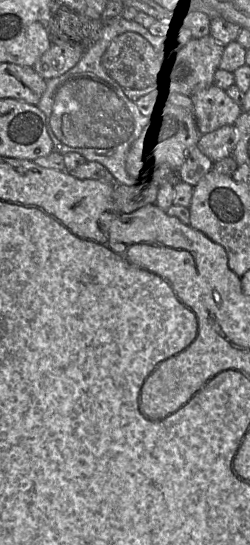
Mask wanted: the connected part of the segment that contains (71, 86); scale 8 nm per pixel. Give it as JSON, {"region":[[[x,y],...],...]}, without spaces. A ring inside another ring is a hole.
{"region":[[[121,16],[115,21],[106,21],[102,36],[92,45],[85,47],[85,51],[79,62],[68,72],[61,76],[46,80],[46,88],[36,106],[45,114],[47,119],[47,131],[52,139],[54,151],[63,154],[68,152],[79,153],[87,161],[99,162],[111,174],[113,179],[129,183],[143,175],[132,175],[124,167],[124,158],[127,151],[127,140],[135,123],[141,120],[139,108],[125,96],[123,87],[108,76],[101,65],[101,57],[111,40],[117,35],[132,31],[140,34],[154,46],[154,33],[135,20],[128,20]]]}

